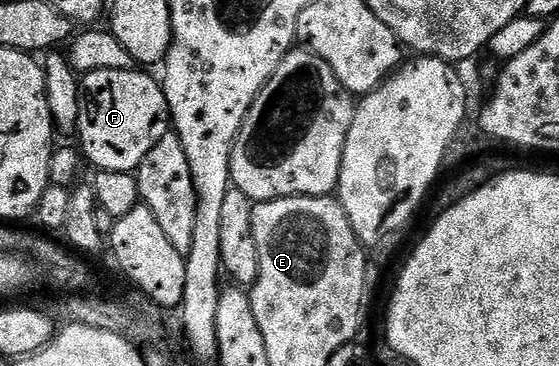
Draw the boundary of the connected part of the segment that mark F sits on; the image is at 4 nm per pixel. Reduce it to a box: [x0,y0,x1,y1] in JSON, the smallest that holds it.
[75,68,171,173]

